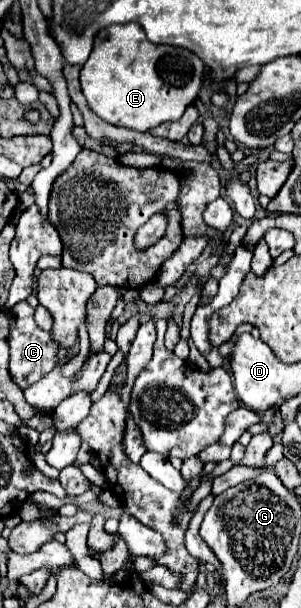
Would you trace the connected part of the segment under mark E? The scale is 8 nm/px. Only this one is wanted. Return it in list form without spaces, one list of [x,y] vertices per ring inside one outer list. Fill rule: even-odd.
[[[127,22],[97,32],[95,48],[81,68],[81,90],[101,120],[147,132],[163,122],[179,120],[185,108],[195,104],[205,76],[205,62],[199,56],[185,48],[153,44],[137,22]]]

